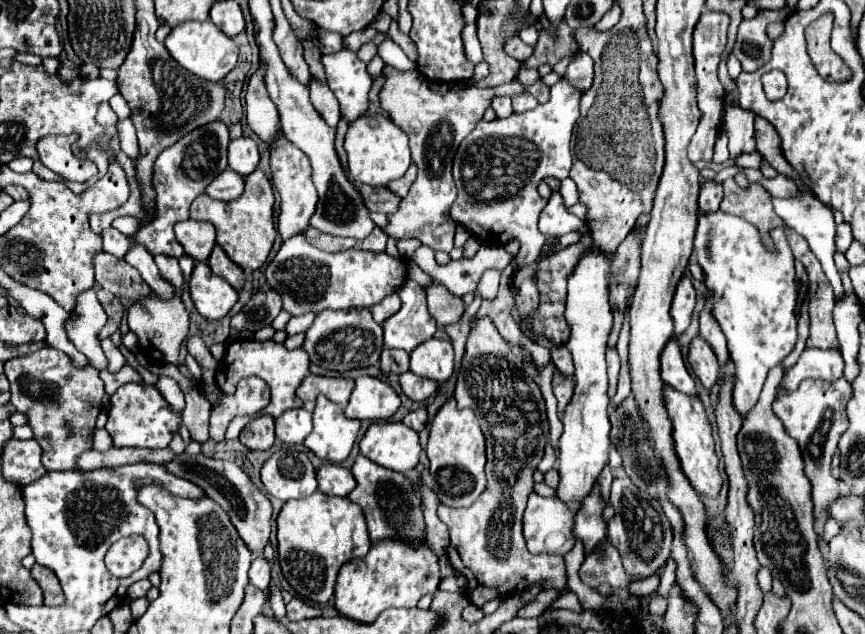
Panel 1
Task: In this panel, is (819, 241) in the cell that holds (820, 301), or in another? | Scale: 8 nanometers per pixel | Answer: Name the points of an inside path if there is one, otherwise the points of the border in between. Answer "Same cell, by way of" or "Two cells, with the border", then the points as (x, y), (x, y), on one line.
Two cells, with the border (788, 229), (793, 229), (807, 240), (813, 254), (819, 259), (837, 298)

